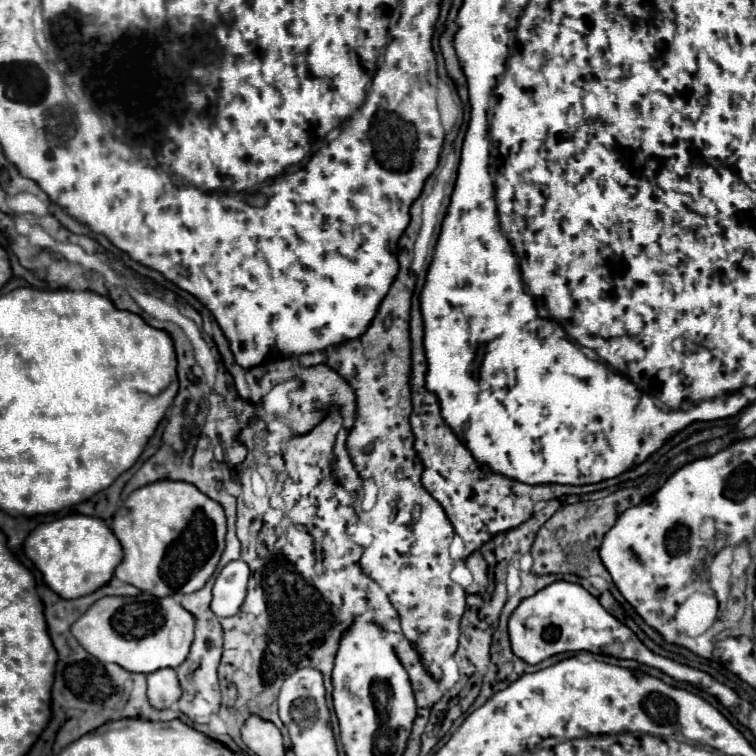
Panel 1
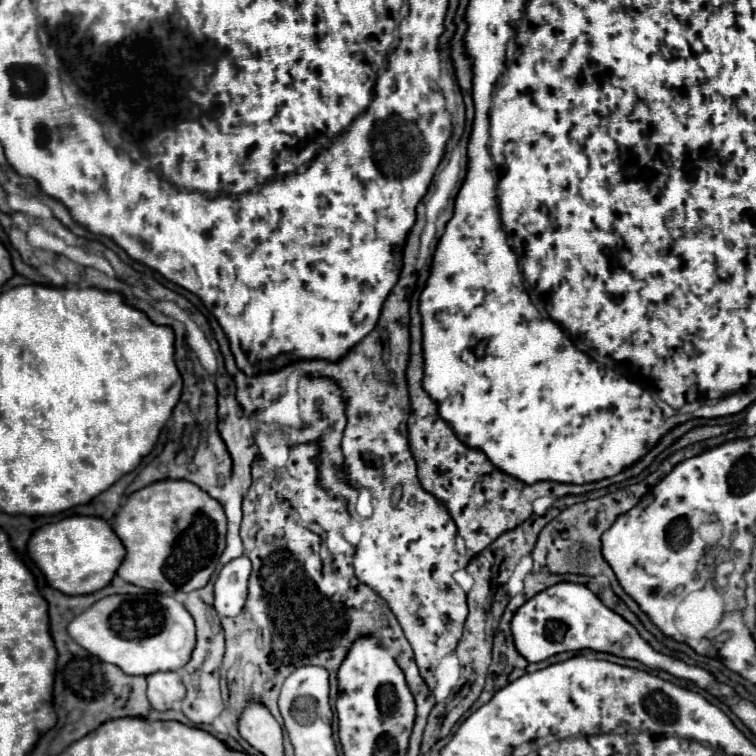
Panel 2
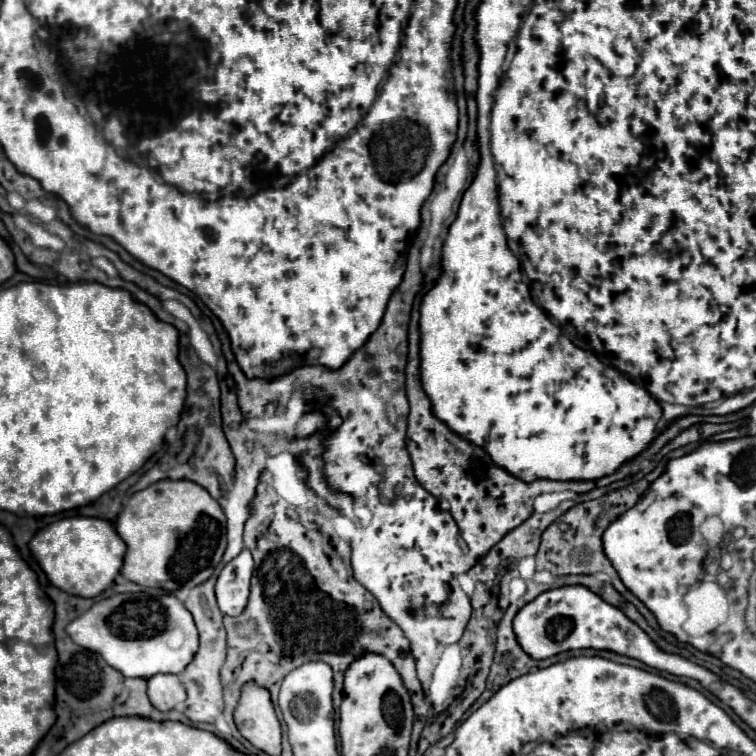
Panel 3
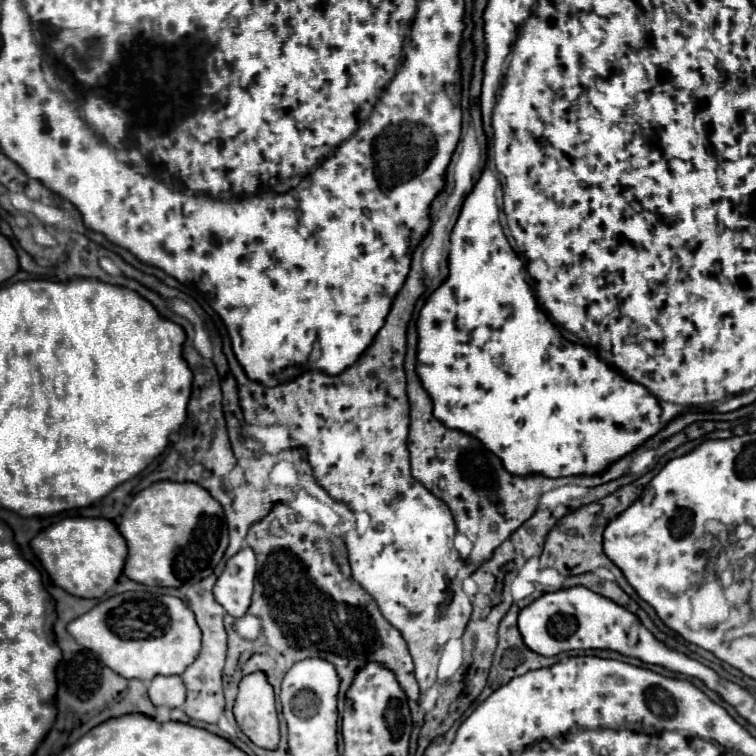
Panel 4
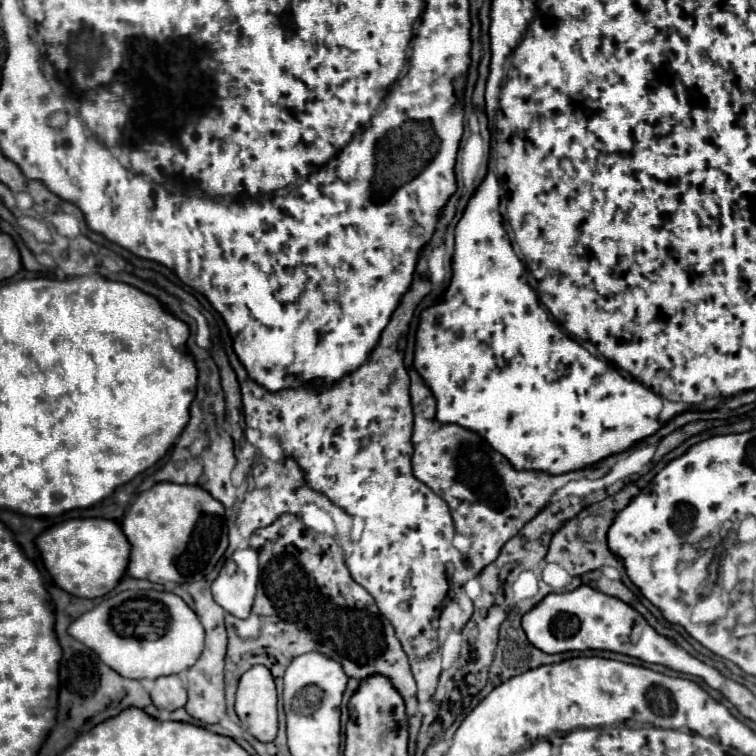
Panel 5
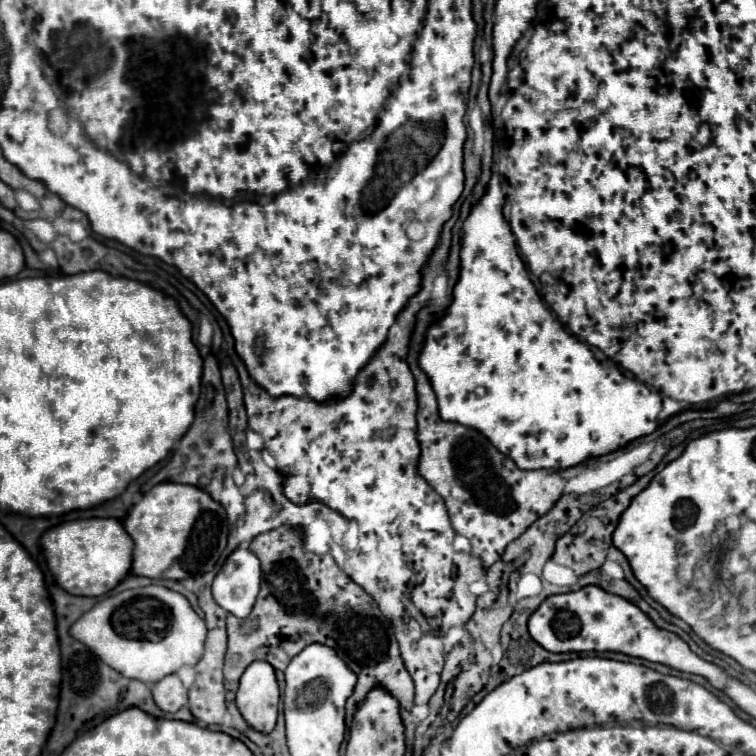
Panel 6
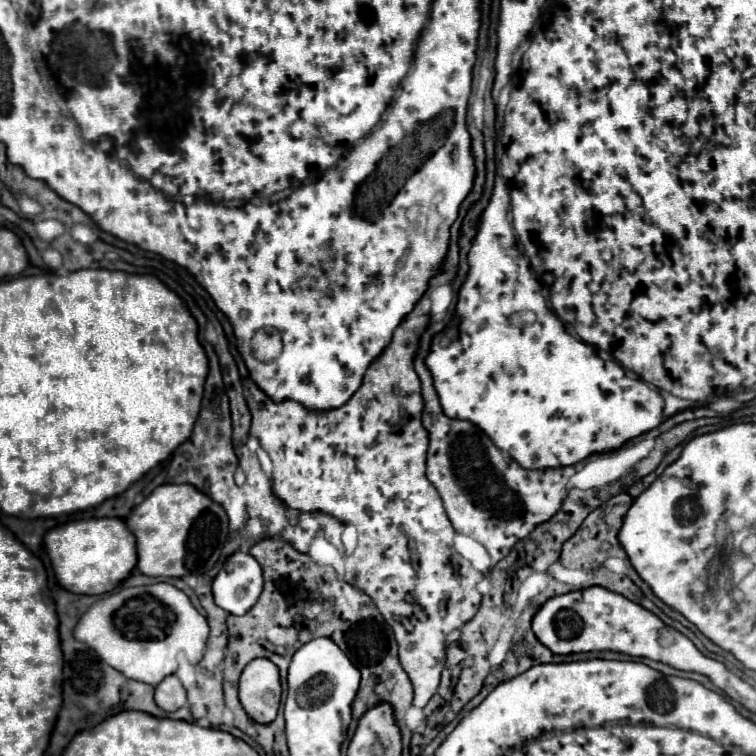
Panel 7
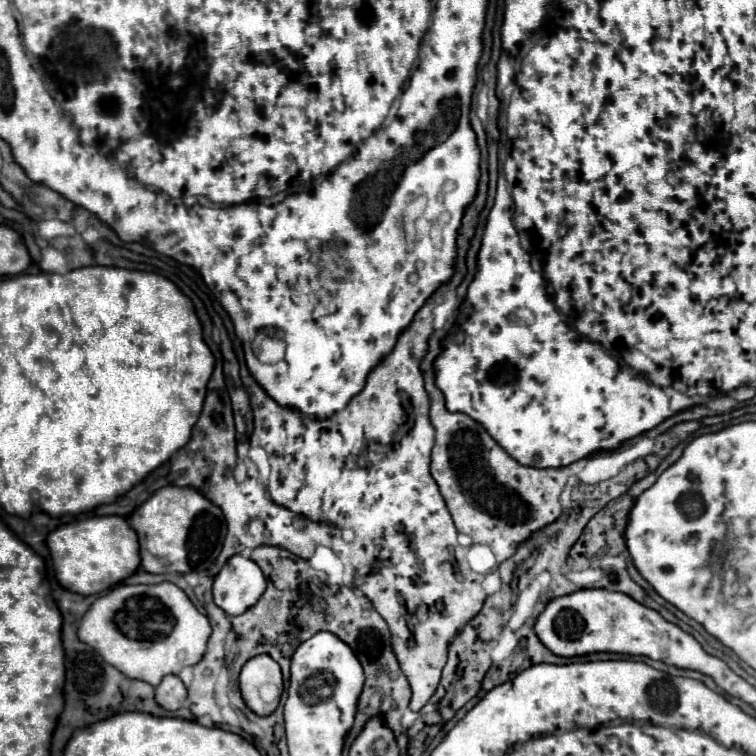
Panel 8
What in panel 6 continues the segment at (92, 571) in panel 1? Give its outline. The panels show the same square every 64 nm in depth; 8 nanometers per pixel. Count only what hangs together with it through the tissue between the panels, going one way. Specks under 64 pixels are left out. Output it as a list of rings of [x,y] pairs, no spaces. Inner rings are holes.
[[[88,518],[63,522],[42,536],[42,548],[46,552],[48,568],[56,576],[56,582],[76,596],[102,596],[114,590],[124,580],[132,566],[132,538],[124,532],[124,526],[116,518]]]

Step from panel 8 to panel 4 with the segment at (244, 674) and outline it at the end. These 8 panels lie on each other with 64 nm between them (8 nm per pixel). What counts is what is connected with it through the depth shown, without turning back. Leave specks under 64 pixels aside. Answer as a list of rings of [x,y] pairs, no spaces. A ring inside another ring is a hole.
[[[252,672],[248,676],[242,678],[240,682],[240,690],[236,696],[236,704],[234,704],[234,716],[238,726],[242,728],[242,732],[260,748],[276,748],[278,740],[280,740],[280,732],[278,732],[278,716],[276,716],[276,700],[274,700],[274,688],[268,684],[268,678],[264,676],[264,672]]]

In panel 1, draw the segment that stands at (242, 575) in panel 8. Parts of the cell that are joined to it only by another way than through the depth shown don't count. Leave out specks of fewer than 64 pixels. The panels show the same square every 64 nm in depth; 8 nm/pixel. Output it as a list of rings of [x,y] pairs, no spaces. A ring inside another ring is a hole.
[[[244,560],[228,562],[214,582],[214,598],[212,598],[212,612],[218,618],[234,616],[244,598],[246,598],[246,584],[248,584],[250,568]]]

